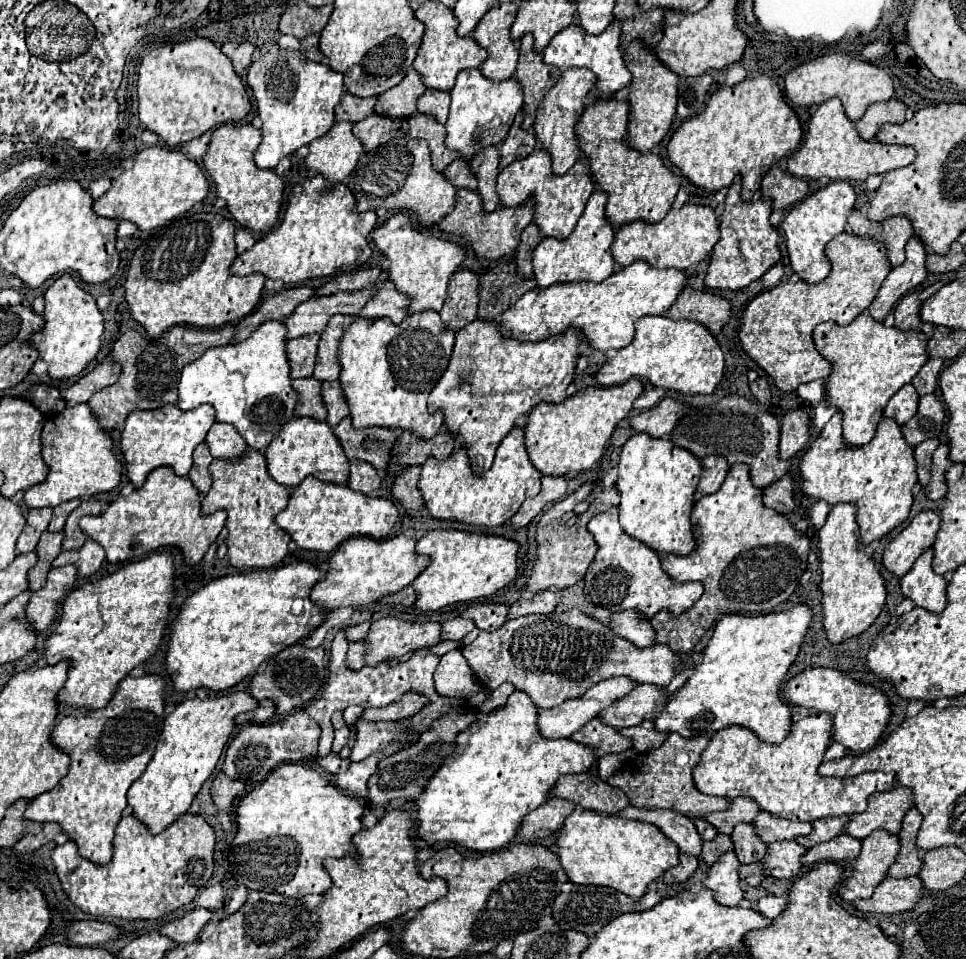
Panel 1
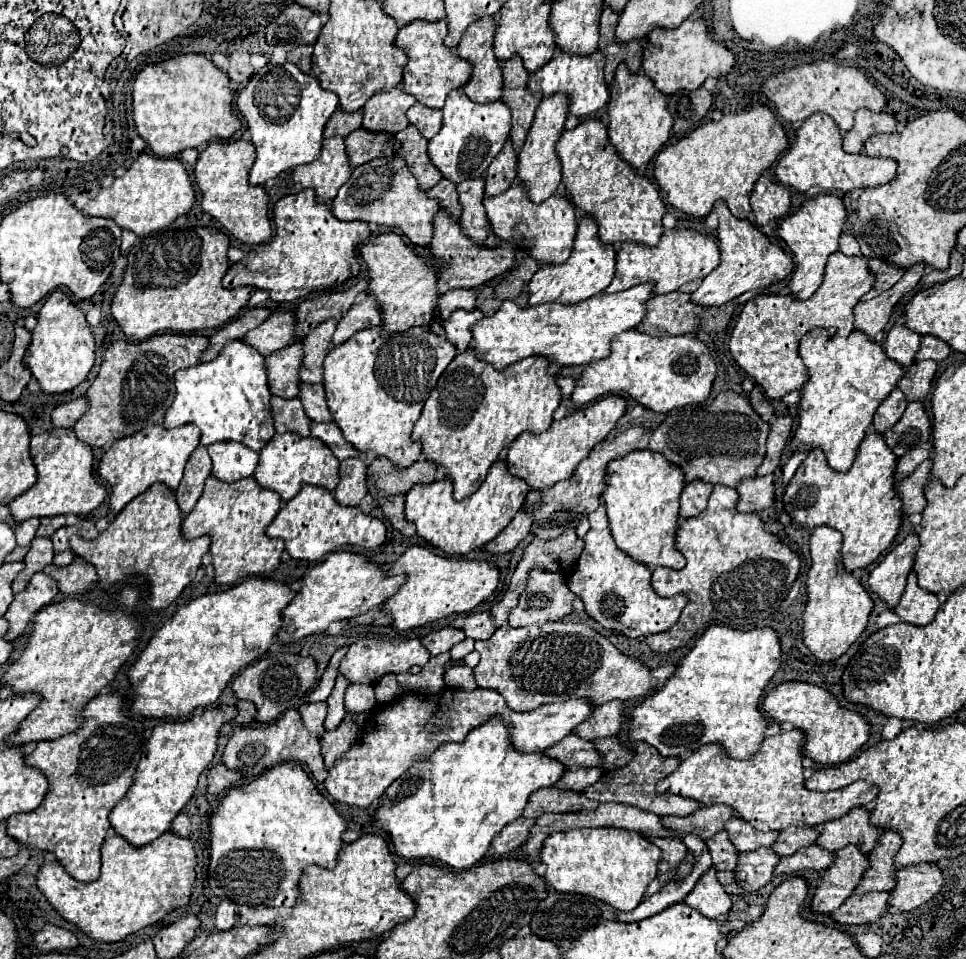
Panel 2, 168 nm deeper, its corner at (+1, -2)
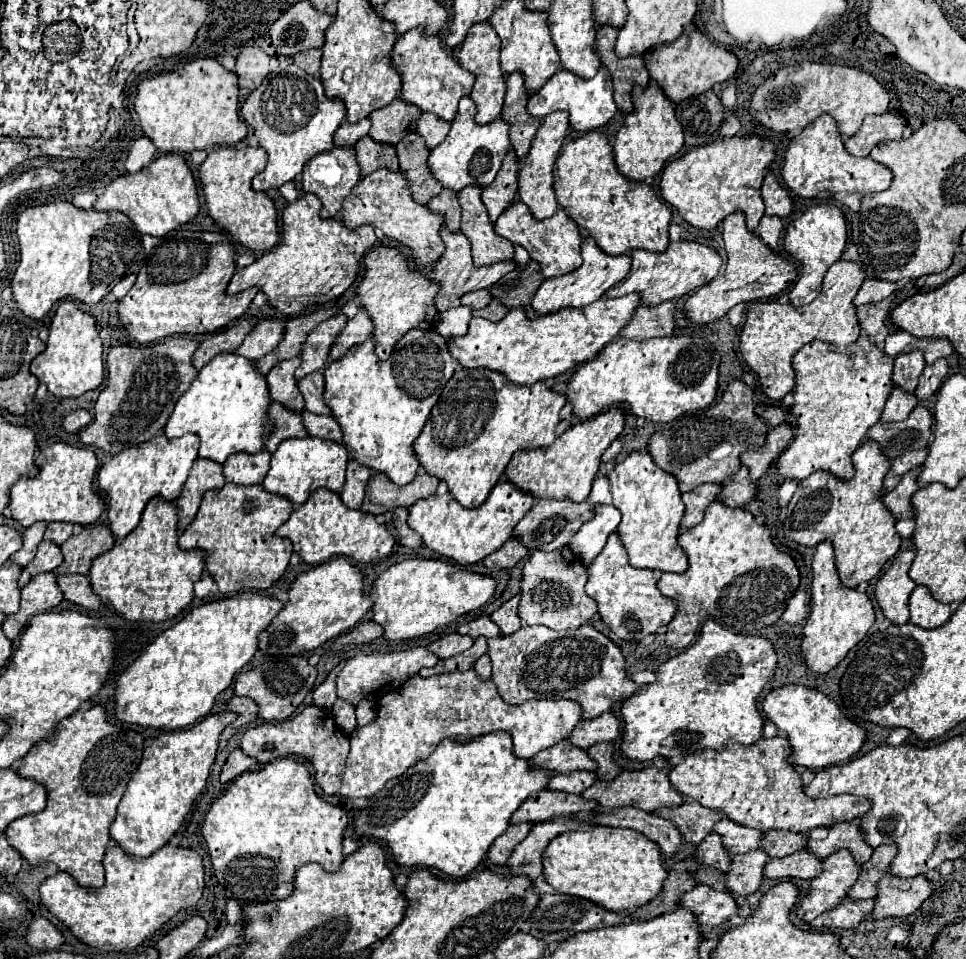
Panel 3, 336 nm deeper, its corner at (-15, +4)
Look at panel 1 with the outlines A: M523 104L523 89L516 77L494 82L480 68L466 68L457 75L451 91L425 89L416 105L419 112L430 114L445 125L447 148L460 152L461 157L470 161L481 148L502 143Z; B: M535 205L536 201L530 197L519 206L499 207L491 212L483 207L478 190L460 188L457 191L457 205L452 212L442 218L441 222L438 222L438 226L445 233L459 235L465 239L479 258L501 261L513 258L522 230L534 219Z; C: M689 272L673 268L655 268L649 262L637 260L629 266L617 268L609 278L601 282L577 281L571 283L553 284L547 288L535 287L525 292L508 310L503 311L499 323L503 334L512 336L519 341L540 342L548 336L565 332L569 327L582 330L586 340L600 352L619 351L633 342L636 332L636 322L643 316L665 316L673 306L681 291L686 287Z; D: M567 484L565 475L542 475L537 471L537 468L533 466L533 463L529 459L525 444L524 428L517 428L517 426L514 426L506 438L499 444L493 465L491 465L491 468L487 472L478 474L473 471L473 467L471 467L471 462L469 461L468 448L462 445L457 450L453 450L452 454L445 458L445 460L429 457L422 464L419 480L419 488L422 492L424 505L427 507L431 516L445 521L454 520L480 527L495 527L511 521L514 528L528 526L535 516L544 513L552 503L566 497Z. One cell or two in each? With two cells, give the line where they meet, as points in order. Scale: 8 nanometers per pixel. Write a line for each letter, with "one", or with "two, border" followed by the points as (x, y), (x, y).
A: two, border (450, 91), (449, 110), (444, 124)
B: one
C: one
D: two, border (542, 475), (540, 477), (539, 490), (518, 507), (510, 520)

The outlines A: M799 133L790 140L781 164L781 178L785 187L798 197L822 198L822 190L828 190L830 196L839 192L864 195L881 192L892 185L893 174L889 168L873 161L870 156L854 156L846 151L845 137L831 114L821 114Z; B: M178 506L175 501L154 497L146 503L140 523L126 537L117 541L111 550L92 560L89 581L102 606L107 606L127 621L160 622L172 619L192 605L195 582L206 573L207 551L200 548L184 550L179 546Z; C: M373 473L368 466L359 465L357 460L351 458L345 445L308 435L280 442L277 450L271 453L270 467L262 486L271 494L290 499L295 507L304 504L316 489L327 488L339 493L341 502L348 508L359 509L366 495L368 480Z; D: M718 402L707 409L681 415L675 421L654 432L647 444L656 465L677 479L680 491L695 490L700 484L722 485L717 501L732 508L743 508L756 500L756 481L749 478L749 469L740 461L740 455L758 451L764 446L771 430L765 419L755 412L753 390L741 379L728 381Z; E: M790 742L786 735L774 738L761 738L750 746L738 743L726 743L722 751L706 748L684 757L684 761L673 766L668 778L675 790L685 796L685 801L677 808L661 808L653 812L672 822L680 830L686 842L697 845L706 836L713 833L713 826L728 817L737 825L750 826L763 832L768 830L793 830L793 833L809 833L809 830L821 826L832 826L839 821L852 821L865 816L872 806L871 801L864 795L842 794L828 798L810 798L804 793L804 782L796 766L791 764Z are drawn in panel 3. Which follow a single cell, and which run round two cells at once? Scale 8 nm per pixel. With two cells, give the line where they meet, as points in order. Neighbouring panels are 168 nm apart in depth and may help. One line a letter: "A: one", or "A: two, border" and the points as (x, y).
A: one
B: one
C: two, border (350, 457), (346, 464), (343, 485), (338, 492)
D: two, border (743, 465), (732, 476), (722, 485)
E: two, border (686, 800), (689, 798), (695, 799), (702, 805), (718, 809), (725, 816)

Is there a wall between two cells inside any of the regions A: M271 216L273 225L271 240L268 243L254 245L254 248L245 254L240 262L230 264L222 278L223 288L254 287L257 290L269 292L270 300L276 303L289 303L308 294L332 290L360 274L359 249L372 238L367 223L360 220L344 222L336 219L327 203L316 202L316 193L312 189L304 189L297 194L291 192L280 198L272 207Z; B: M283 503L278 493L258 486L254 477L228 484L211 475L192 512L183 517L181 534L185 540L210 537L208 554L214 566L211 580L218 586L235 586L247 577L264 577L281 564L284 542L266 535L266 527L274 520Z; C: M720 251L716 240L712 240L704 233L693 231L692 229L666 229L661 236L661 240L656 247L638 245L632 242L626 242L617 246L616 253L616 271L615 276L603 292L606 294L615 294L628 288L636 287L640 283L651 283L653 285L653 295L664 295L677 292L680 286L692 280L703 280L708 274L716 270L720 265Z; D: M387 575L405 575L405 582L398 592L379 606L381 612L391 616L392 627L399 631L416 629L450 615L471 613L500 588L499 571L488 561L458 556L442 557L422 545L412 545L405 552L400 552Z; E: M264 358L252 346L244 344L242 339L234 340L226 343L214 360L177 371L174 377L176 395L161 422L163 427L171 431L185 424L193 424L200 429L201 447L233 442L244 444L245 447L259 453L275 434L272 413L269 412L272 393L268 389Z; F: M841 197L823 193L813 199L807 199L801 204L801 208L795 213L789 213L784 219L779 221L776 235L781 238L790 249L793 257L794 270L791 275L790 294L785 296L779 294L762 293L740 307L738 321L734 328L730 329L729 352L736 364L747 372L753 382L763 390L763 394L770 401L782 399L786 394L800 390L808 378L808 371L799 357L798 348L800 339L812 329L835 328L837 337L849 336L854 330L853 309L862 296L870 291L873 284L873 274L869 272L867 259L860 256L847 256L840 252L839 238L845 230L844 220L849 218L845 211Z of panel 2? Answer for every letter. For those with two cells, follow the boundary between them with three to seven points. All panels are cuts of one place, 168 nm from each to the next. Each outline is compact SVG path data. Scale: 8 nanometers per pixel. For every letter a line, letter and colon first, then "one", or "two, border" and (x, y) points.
A: one
B: one
C: one
D: one
E: one
F: two, border (838, 251), (827, 259), (822, 281), (811, 296), (805, 300), (798, 300), (789, 295)

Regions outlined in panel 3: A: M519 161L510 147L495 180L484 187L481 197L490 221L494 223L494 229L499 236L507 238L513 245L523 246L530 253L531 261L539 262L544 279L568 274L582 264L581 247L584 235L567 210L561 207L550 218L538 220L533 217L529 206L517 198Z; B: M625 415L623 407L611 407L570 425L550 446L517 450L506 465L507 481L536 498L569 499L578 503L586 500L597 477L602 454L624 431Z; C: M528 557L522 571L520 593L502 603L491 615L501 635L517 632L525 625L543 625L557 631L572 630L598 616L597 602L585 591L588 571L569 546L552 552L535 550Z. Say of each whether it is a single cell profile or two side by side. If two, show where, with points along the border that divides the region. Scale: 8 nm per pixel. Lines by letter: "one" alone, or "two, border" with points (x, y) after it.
A: two, border (516, 198), (495, 220), (495, 223)
B: one
C: two, border (520, 592), (517, 613), (522, 625)

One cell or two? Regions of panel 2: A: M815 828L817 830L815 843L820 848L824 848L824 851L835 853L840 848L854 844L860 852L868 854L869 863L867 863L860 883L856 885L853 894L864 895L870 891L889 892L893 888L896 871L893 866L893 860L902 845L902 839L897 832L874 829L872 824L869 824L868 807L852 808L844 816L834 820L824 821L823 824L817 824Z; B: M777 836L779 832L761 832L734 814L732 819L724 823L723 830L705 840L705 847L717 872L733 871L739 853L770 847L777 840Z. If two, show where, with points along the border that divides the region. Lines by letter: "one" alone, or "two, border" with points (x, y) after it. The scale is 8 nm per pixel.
A: two, border (883, 831), (875, 843), (868, 854)
B: two, border (723, 828), (729, 841), (738, 853)

